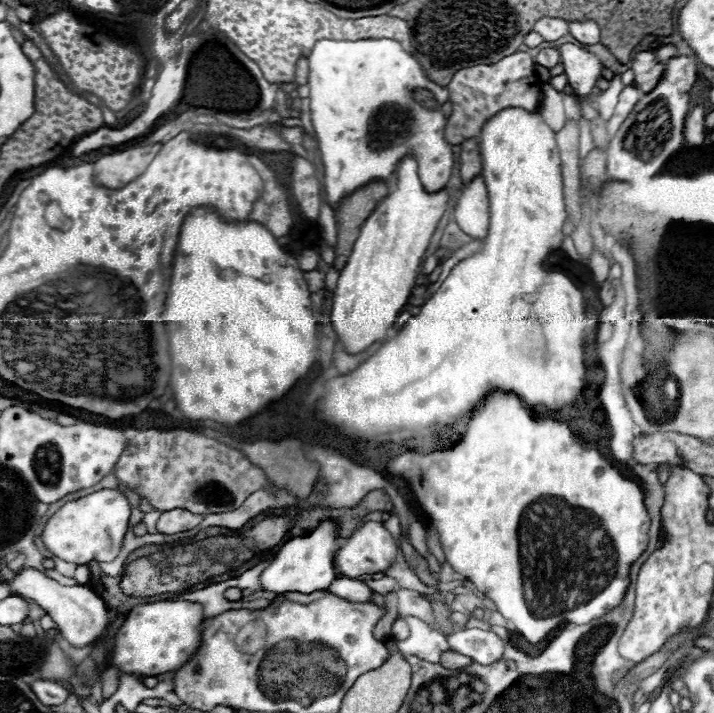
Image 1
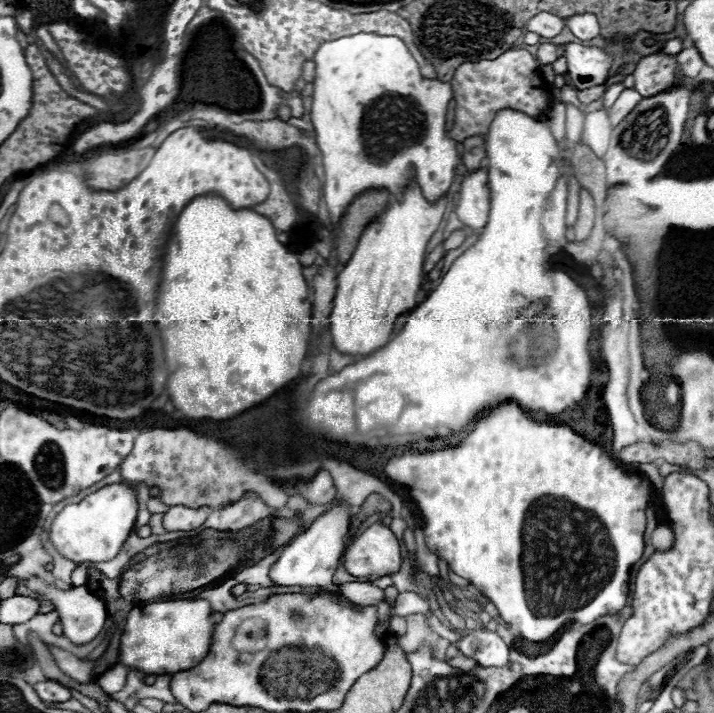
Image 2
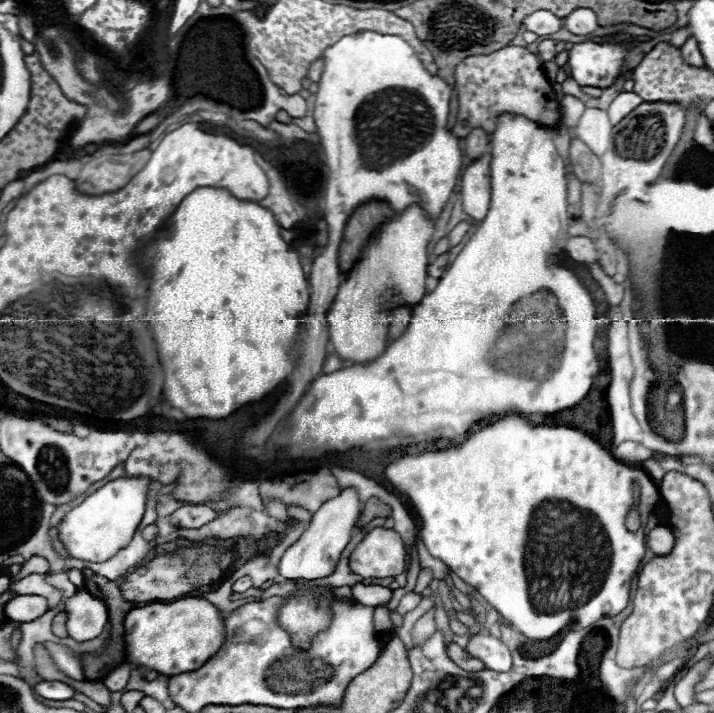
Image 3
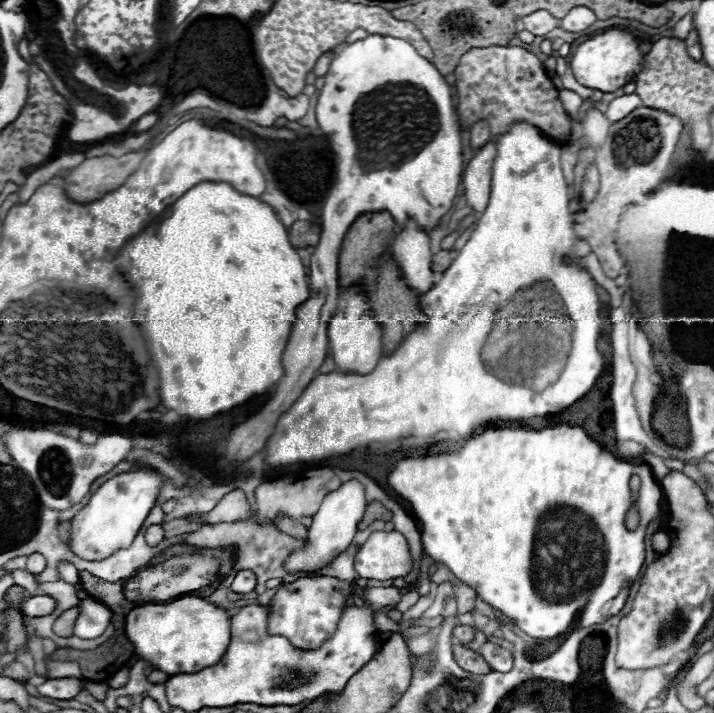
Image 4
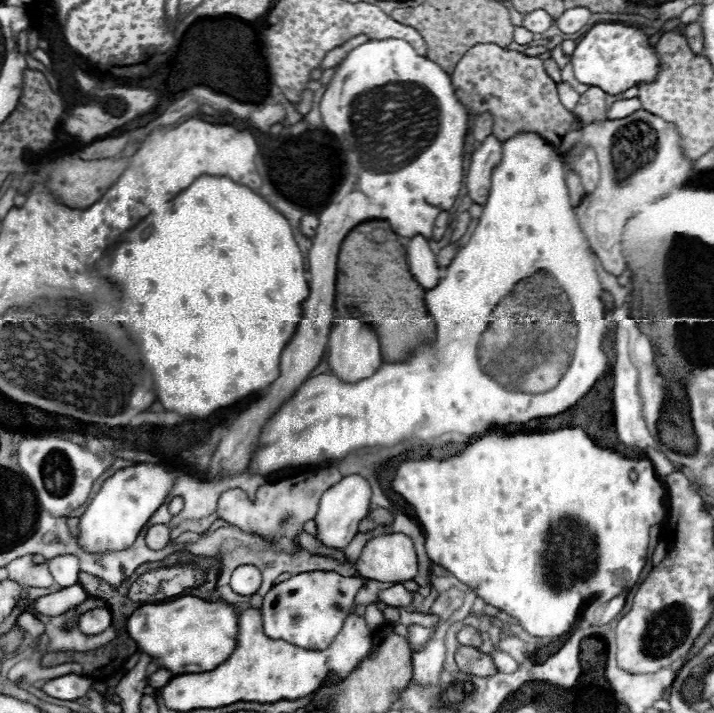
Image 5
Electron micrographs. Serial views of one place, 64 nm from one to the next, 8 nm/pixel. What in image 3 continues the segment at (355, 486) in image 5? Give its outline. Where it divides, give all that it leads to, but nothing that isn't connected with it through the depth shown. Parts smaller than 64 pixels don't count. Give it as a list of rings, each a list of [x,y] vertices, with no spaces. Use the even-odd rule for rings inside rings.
[[[346,488],[342,490],[338,496],[326,500],[320,510],[312,516],[312,522],[308,524],[308,528],[304,530],[304,534],[300,536],[300,540],[296,544],[292,544],[280,564],[278,564],[278,570],[284,578],[304,578],[304,580],[318,580],[318,578],[326,578],[340,554],[344,552],[344,548],[348,546],[350,538],[352,538],[352,532],[354,532],[354,526],[356,522],[360,520],[360,512],[362,512],[362,502],[358,498],[358,492],[356,488]]]

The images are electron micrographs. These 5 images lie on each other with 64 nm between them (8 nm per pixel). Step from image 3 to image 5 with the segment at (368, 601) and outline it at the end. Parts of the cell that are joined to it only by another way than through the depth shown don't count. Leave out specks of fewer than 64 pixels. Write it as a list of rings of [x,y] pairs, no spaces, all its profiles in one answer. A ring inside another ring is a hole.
[[[396,584],[396,586],[392,586],[380,594],[380,602],[388,604],[388,606],[396,606],[396,608],[410,606],[412,598],[414,598],[414,592],[406,590],[402,584]]]

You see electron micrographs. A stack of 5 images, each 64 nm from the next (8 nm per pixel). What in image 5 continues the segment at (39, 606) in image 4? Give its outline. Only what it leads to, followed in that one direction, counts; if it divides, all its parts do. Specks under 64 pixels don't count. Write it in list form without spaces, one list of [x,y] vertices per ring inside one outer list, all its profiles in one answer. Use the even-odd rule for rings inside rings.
[[[74,584],[74,586],[62,588],[60,592],[52,592],[48,596],[36,598],[32,604],[32,610],[38,614],[46,614],[46,616],[60,616],[80,606],[86,598],[88,594],[84,592],[84,588]]]

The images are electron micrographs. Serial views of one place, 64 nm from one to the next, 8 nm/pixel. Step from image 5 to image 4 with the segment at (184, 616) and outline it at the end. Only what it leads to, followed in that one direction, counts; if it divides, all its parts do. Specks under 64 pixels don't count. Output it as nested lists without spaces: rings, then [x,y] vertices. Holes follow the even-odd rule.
[[[182,596],[170,604],[138,606],[138,648],[136,654],[150,662],[156,670],[170,676],[198,672],[214,666],[226,654],[232,638],[232,618],[224,608],[218,608],[198,596]]]

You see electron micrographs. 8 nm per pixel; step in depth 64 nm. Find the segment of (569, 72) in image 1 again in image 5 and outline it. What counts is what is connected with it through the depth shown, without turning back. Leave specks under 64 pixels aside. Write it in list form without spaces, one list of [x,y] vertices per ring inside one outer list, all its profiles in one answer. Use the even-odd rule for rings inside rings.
[[[622,22],[594,24],[578,42],[570,62],[578,82],[598,86],[606,94],[620,94],[632,86],[640,86],[642,82],[654,82],[660,74],[660,58],[656,54],[656,46],[648,42],[646,32]]]

